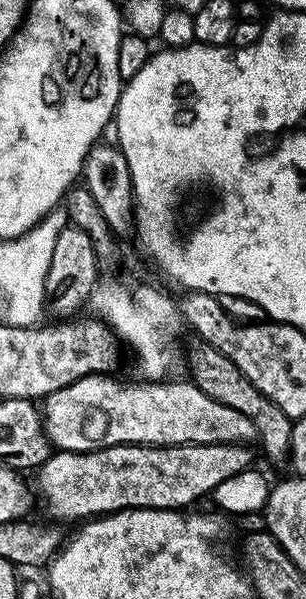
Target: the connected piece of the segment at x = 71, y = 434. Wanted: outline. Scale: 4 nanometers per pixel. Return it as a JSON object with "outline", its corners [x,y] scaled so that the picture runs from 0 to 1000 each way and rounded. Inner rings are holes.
{"outline":[[[284,624],[190,654],[163,654],[137,666],[144,718],[186,753],[239,751],[275,758],[288,751],[340,751],[350,745],[657,745],[660,741],[739,741],[778,745],[840,736],[837,711],[817,694],[791,694],[742,674],[712,674],[673,654],[660,654],[624,634],[458,634],[402,644],[340,624]]]}

